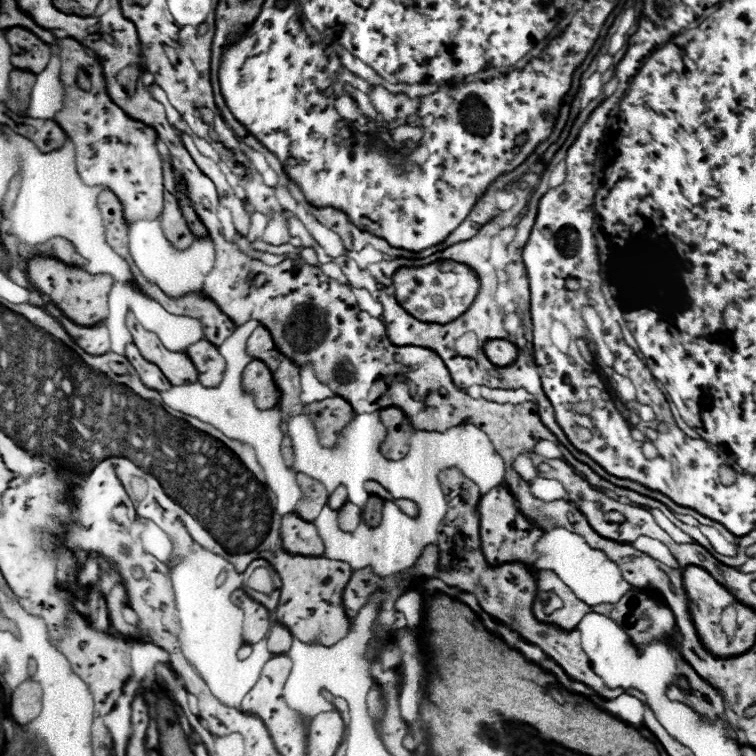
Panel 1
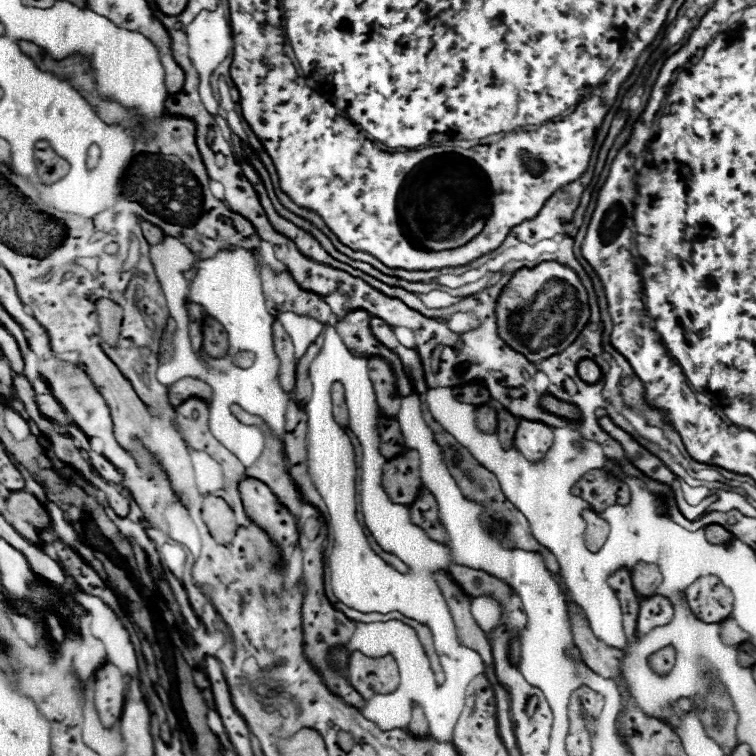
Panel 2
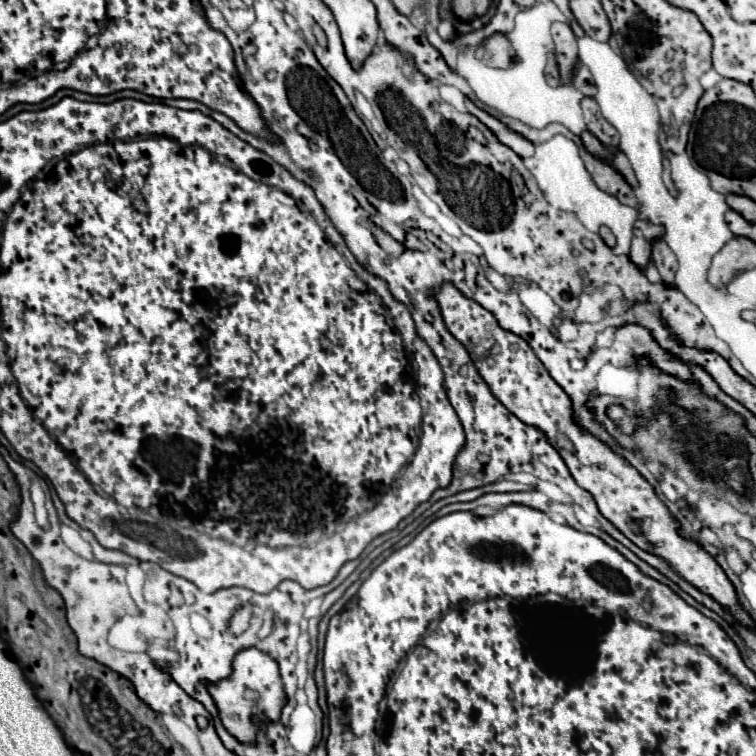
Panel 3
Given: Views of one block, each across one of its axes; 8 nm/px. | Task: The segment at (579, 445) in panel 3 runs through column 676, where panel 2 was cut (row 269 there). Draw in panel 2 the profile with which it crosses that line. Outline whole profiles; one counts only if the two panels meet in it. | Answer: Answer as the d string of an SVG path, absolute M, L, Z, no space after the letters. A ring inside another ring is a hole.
M542 262L536 268L522 268L502 290L496 306L500 338L530 362L540 362L568 348L590 320L588 290L578 274L558 262Z

